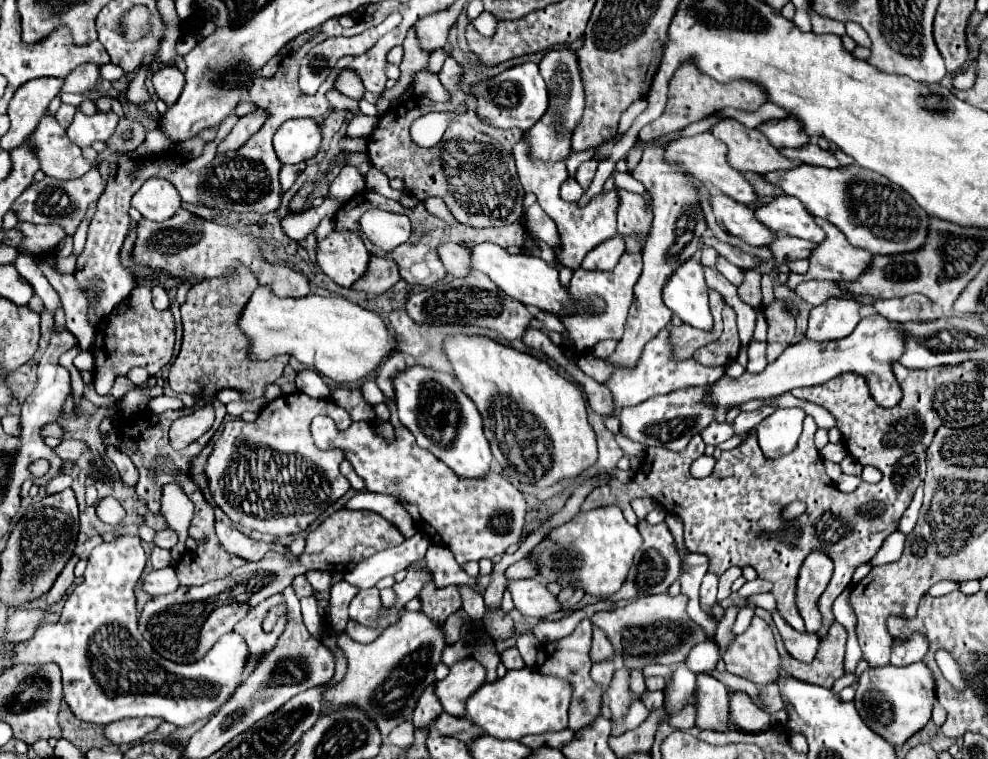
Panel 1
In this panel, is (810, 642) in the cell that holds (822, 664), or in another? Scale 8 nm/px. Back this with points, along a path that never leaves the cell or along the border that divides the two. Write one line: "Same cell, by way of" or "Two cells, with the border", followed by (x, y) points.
Two cells, with the border (772, 614), (787, 653), (797, 661), (811, 663), (817, 654), (821, 639)

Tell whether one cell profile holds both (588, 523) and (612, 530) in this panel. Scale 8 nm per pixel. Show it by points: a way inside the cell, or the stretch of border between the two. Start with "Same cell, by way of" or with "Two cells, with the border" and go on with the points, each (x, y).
Same cell, by way of (600, 531)

